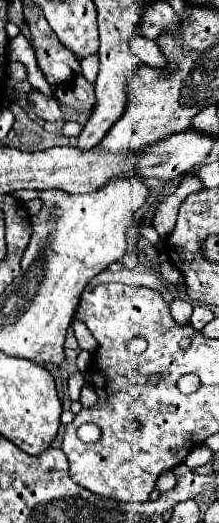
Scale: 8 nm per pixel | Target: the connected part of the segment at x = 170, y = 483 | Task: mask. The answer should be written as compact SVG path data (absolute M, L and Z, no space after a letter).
M168 471L160 475L156 482L156 489L162 494L172 490L176 485L176 477L172 471Z

